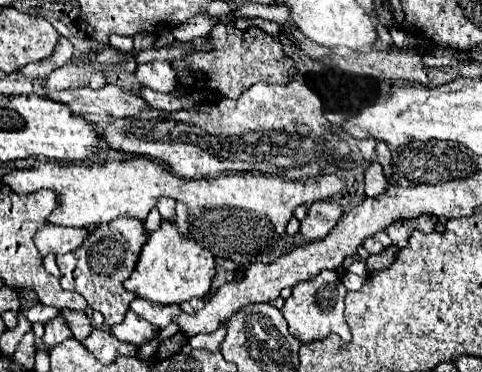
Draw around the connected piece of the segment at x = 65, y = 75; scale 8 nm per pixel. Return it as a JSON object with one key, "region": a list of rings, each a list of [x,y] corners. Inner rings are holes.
{"region":[[[67,63],[67,65],[55,69],[47,77],[45,93],[63,91],[63,89],[75,89],[75,87],[97,89],[97,87],[103,87],[103,85],[107,85],[107,79],[105,79],[105,75],[99,69],[93,69],[89,65],[77,67],[77,65]]]}

